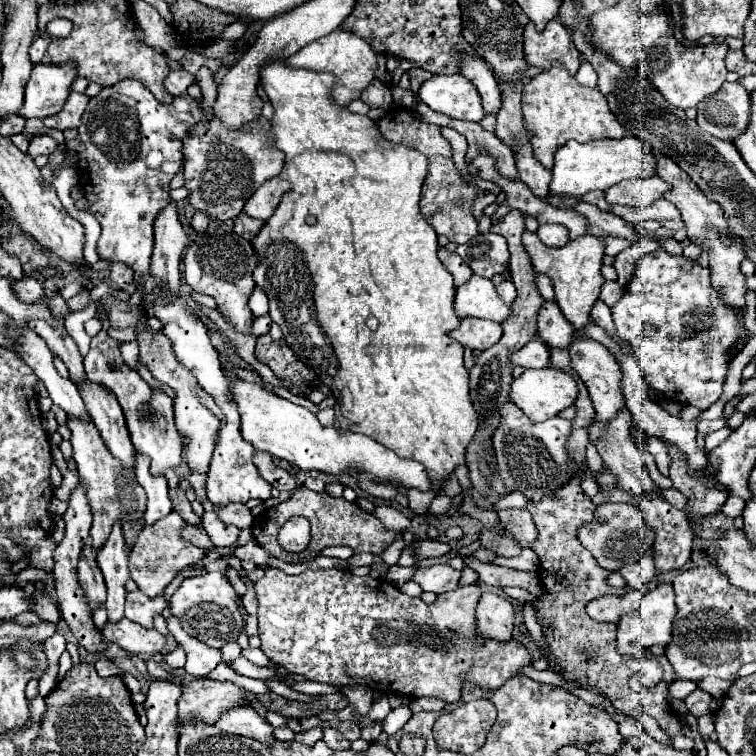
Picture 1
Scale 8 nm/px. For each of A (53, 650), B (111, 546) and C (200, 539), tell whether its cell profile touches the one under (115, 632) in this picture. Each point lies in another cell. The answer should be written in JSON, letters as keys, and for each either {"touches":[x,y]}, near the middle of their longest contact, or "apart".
{"A":"apart","B":{"touches":[116,621]},"C":"apart"}

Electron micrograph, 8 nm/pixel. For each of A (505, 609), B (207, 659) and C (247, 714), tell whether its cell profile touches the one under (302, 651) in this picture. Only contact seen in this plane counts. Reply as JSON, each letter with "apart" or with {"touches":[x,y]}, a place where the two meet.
{"A":{"touches":[476,625]},"B":"apart","C":"apart"}

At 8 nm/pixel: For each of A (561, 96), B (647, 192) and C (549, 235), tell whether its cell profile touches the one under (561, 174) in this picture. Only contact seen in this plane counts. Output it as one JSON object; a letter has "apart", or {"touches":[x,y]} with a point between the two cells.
{"A":{"touches":[583,142]},"B":{"touches":[628,179]},"C":"apart"}

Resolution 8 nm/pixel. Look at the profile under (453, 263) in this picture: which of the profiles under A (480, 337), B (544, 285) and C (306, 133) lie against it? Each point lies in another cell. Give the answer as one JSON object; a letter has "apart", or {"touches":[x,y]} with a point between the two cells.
{"A":"apart","B":"apart","C":{"touches":[445,268]}}

